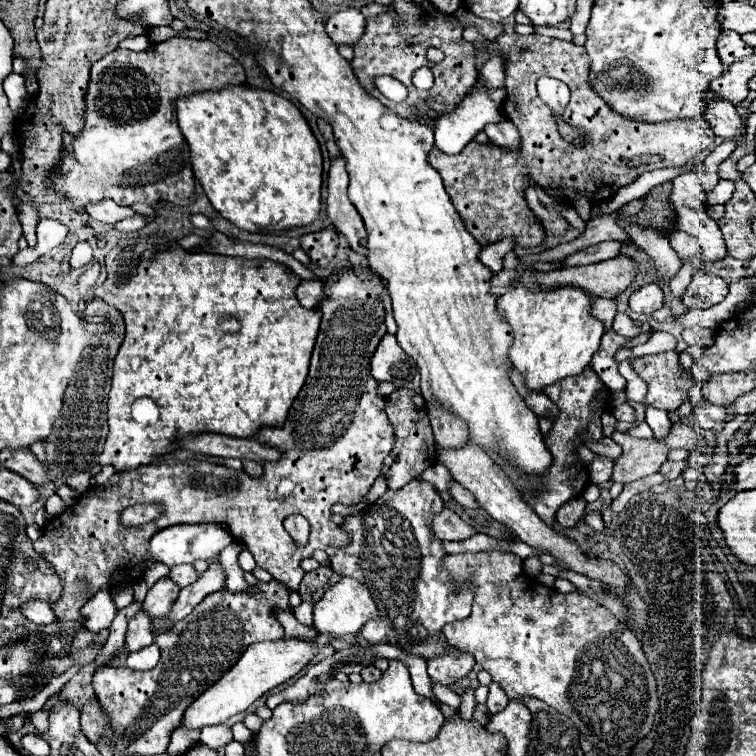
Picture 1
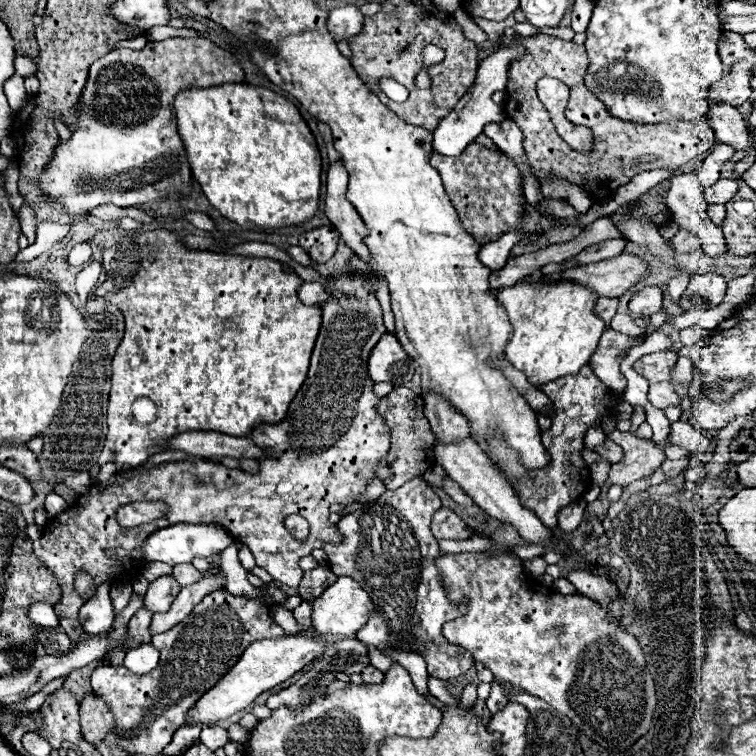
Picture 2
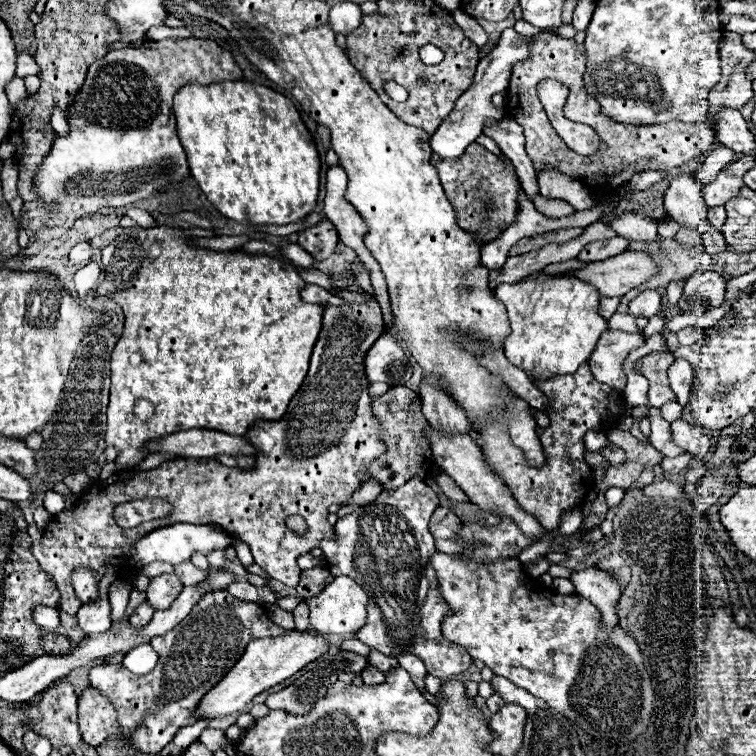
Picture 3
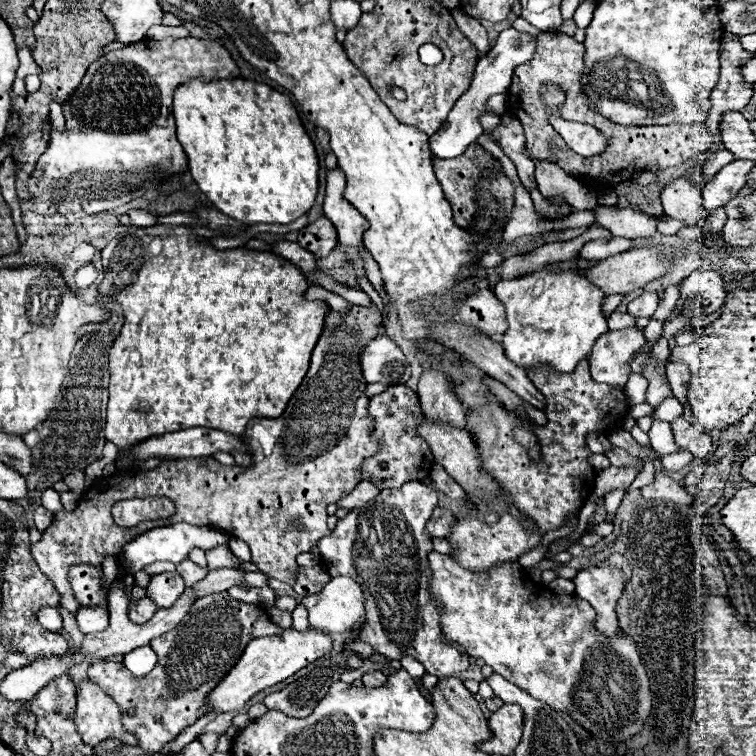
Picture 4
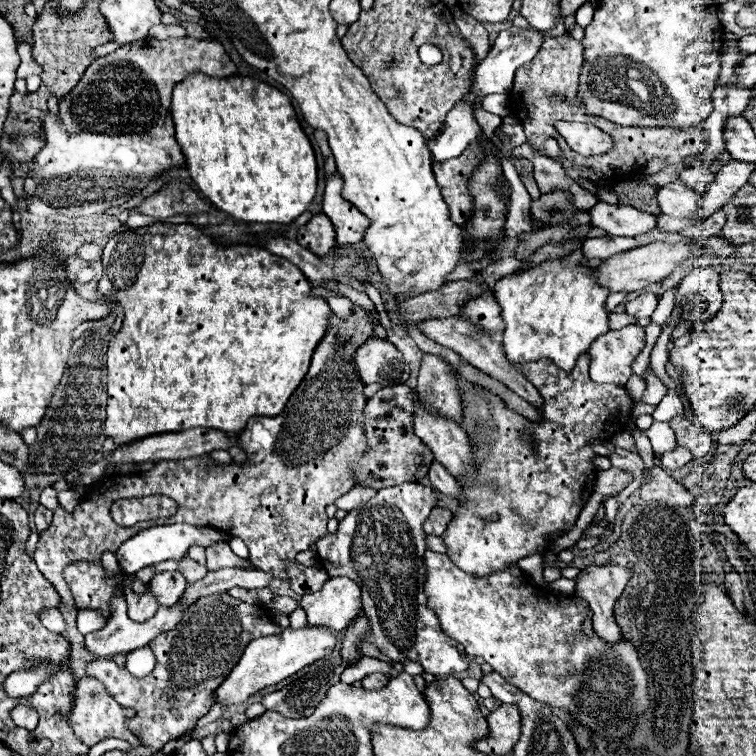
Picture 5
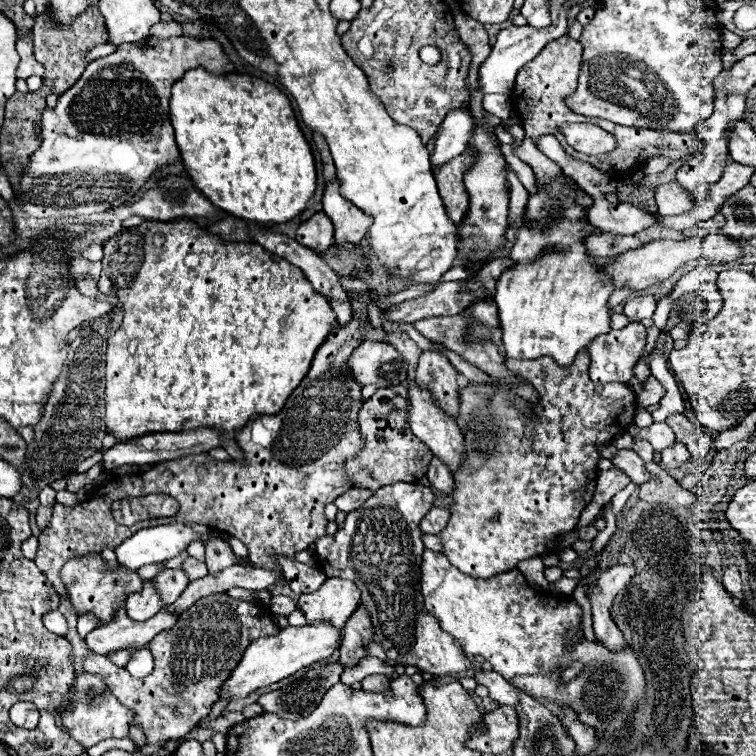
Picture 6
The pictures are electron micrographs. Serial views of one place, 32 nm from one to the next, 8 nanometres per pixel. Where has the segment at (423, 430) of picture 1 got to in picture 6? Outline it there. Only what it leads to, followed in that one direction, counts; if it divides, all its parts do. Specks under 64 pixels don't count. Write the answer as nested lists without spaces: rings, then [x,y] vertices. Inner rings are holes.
[[[404,384],[376,390],[372,398],[368,398],[358,414],[358,426],[362,436],[362,450],[344,462],[348,482],[352,488],[378,490],[380,486],[390,486],[396,482],[416,482],[420,480],[430,464],[432,452],[418,440],[406,420],[408,412],[408,390]]]

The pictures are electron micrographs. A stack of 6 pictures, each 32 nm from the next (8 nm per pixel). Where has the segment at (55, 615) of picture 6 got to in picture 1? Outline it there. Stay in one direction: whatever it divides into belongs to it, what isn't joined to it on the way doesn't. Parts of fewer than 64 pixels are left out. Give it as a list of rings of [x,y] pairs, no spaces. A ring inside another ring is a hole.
[[[26,602],[24,616],[34,624],[56,624],[56,616],[48,602]]]

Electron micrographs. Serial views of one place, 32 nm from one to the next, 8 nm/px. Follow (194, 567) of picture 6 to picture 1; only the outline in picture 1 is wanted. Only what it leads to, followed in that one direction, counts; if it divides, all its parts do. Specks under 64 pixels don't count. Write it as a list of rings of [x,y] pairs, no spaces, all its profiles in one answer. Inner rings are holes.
[[[188,564],[188,566],[174,566],[168,576],[170,576],[180,588],[184,588],[184,586],[188,586],[188,584],[192,584],[192,582],[196,582],[196,580],[200,578],[200,574],[194,570],[192,564]]]

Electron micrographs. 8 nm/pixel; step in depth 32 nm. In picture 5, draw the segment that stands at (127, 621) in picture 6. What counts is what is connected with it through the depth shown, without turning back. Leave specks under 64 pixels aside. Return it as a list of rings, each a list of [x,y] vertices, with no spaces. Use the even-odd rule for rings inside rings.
[[[118,593],[112,598],[112,618],[106,622],[106,626],[104,626],[102,630],[90,632],[90,634],[87,634],[84,638],[85,647],[90,650],[90,654],[108,658],[108,656],[118,654],[118,652],[132,652],[132,650],[136,650],[136,648],[142,648],[142,646],[146,646],[150,640],[154,640],[158,634],[162,634],[162,632],[166,632],[166,630],[172,630],[172,628],[180,622],[180,618],[182,618],[182,614],[184,614],[184,610],[180,610],[178,606],[174,606],[174,608],[164,608],[164,606],[162,606],[162,608],[156,612],[156,616],[150,618],[148,622],[132,622],[126,612],[126,599],[123,594]]]

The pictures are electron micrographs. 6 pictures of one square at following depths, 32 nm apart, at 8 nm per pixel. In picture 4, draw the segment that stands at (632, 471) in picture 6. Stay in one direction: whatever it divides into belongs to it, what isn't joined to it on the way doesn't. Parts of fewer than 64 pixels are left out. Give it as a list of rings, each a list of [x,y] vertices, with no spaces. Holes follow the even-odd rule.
[[[614,448],[612,452],[608,452],[606,454],[606,458],[612,462],[612,466],[618,466],[618,468],[622,468],[622,466],[632,466],[632,468],[636,468],[638,472],[642,470],[642,462],[638,460],[638,458],[634,458],[634,456],[630,456],[626,450],[622,450],[622,448]]]

